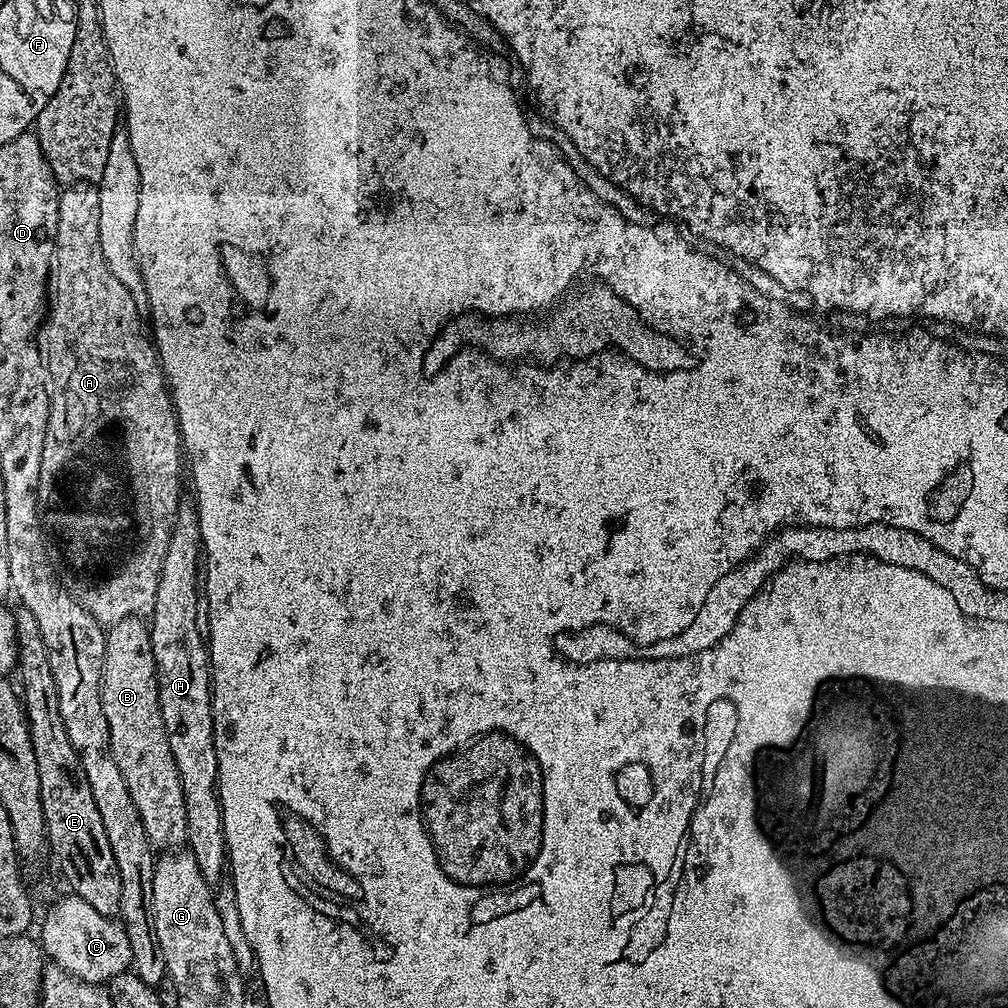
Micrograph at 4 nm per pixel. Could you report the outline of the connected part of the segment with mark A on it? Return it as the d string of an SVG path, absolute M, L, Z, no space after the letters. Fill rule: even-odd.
M92 182L67 185L61 191L58 202L58 230L56 231L56 249L48 271L48 294L46 297L46 315L42 321L42 351L48 369L48 378L54 391L51 393L52 405L48 419L48 433L42 450L42 470L40 471L40 507L42 524L45 529L53 528L56 549L50 552L50 560L62 581L64 589L72 595L77 604L86 609L102 626L110 626L127 616L143 617L151 613L154 598L158 594L158 582L162 574L162 562L170 546L170 536L182 502L180 496L180 468L182 472L182 445L180 443L180 422L176 419L176 408L172 404L172 394L168 391L160 357L156 354L155 343L146 331L135 305L135 300L106 264L102 254L98 232L99 189Z

